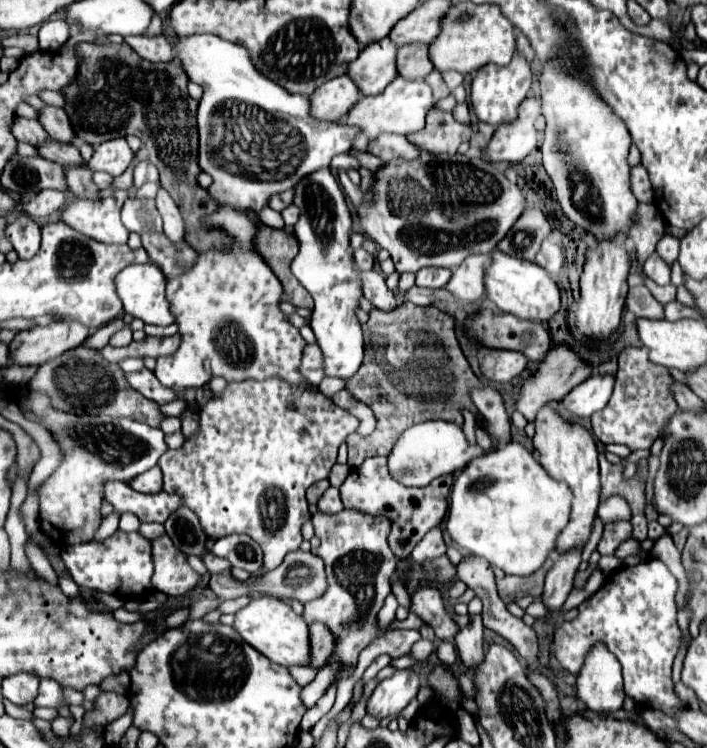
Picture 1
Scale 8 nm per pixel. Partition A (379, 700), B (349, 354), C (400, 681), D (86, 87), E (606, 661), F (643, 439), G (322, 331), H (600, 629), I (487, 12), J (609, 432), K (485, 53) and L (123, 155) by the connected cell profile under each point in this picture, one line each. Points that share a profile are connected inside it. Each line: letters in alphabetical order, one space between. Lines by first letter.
A C
B G
D
E
F J
H
I K
L

